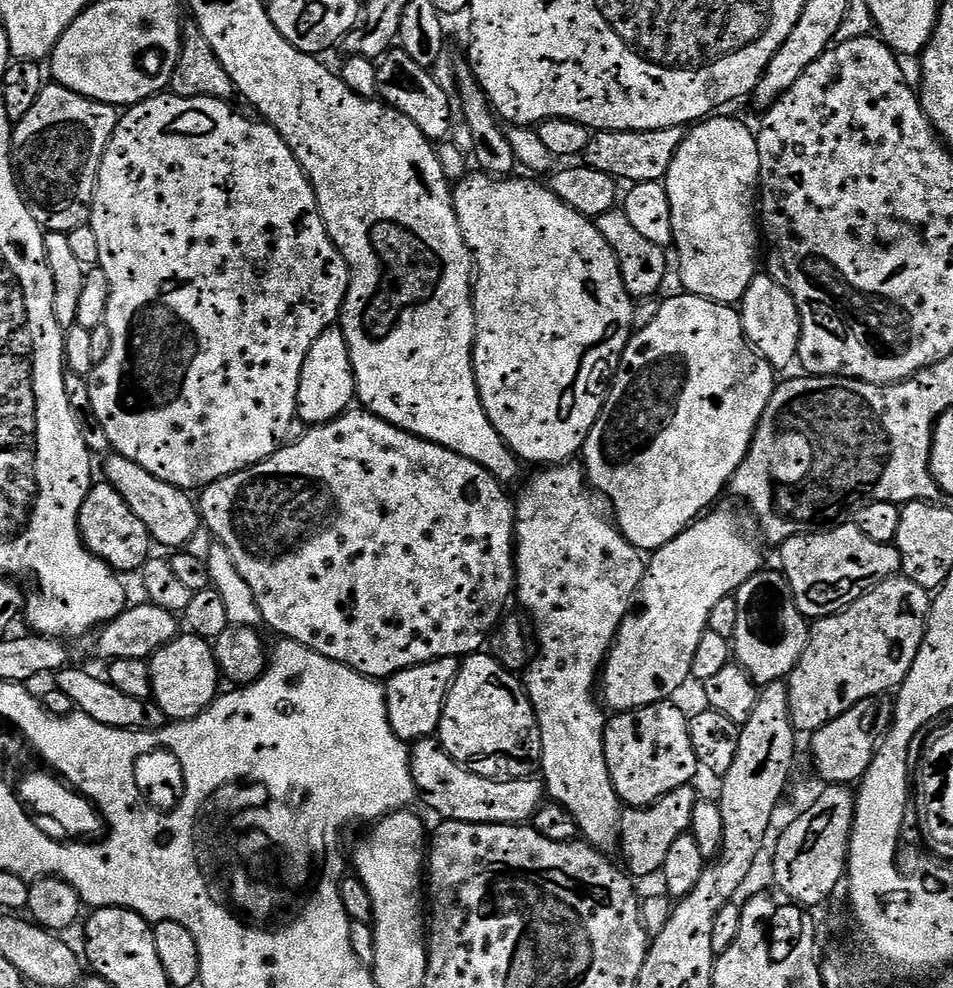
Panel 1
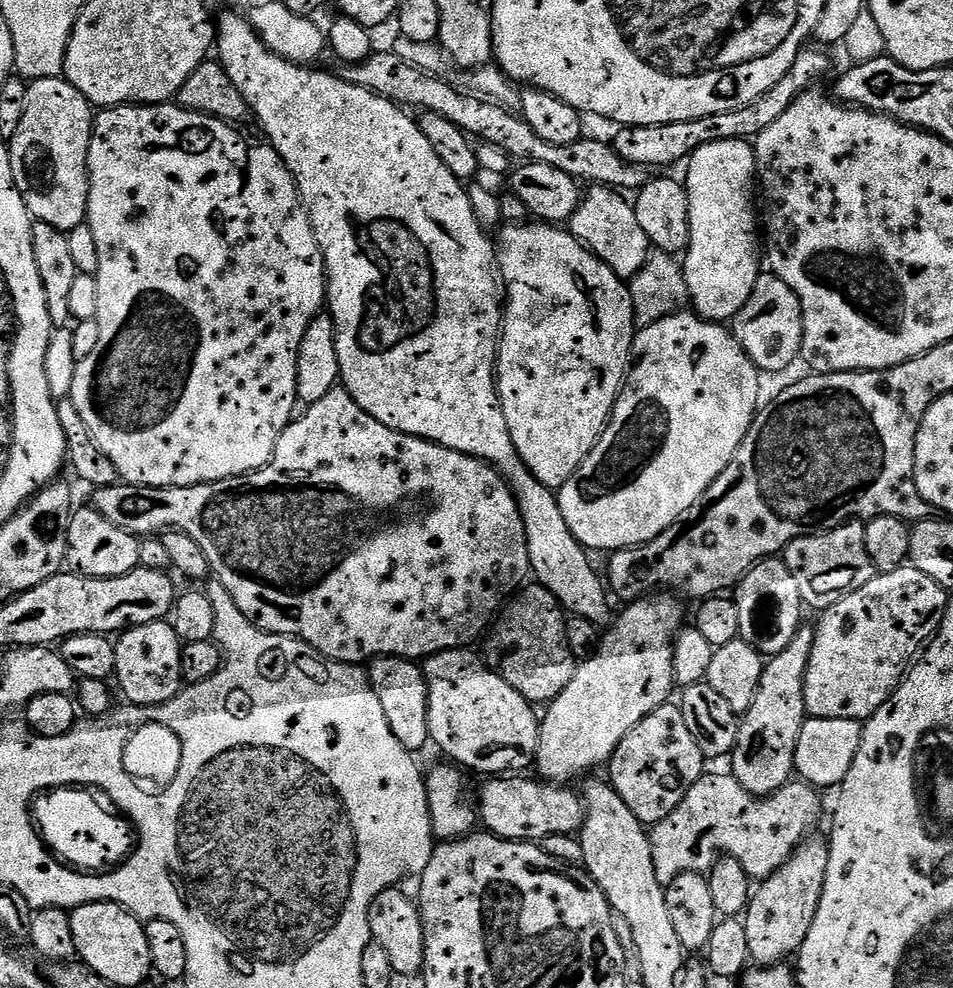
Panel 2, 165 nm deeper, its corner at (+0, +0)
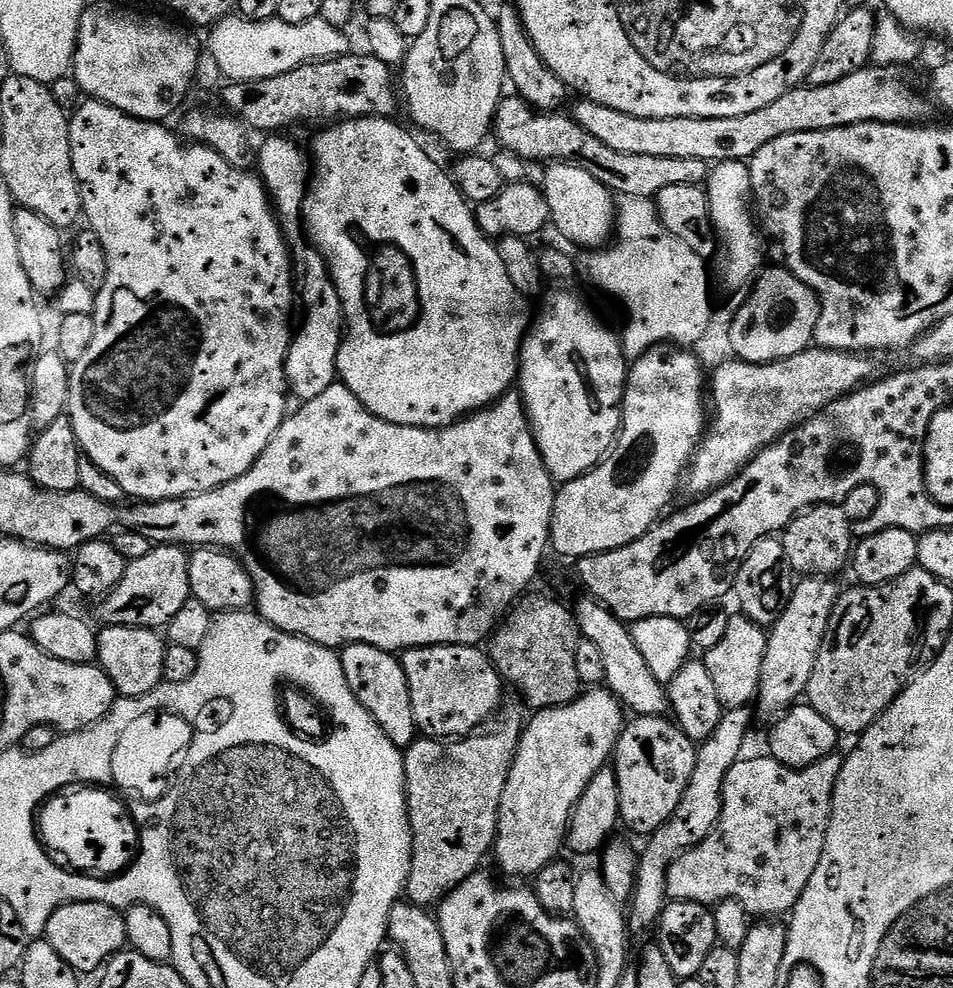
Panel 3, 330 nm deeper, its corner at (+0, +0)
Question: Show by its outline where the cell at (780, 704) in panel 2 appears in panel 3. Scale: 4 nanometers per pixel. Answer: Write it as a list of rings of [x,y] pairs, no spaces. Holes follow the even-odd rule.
[[[823,576],[801,579],[793,587],[792,597],[782,618],[778,618],[778,622],[772,625],[768,632],[766,658],[762,658],[762,678],[758,697],[762,715],[779,717],[807,693],[810,674],[814,674],[814,662],[818,662],[818,650],[822,650],[822,642],[830,626],[832,611],[842,591],[841,585],[836,585],[834,581],[835,579]]]

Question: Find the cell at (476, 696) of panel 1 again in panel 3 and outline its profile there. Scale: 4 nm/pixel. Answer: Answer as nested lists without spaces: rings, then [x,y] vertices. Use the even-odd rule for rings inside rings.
[[[439,644],[408,648],[400,656],[400,661],[406,670],[406,682],[410,682],[410,706],[414,706],[414,722],[425,737],[471,736],[484,726],[479,724],[497,715],[506,688],[487,651],[476,646]]]

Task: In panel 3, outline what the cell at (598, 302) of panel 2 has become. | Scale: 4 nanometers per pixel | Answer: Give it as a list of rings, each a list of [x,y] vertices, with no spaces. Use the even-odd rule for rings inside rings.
[[[572,292],[554,297],[548,313],[531,325],[520,350],[518,390],[524,398],[524,409],[532,423],[536,445],[553,481],[577,480],[591,472],[612,451],[620,434],[629,367],[621,337],[617,333],[615,336],[607,322],[582,297]]]

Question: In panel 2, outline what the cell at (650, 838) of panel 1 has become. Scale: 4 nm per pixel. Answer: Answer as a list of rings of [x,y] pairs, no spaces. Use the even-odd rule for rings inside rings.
[[[730,774],[702,775],[698,782],[694,782],[694,786],[690,786],[690,790],[686,790],[686,798],[678,802],[678,806],[669,816],[662,818],[662,822],[651,825],[648,841],[654,854],[654,874],[660,884],[667,886],[680,874],[707,874],[714,862],[725,854],[742,862],[750,878],[763,878],[774,874],[788,861],[792,851],[815,829],[812,827],[820,820],[820,796],[817,789],[803,782],[783,784],[769,796],[752,796]]]

